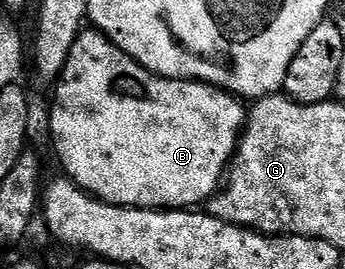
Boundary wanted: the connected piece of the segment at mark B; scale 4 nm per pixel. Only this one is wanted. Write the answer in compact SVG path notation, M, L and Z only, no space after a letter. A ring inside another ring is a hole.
M94 27L84 28L79 38L69 51L69 59L65 63L63 73L54 86L55 101L50 102L51 139L53 153L59 156L68 178L74 181L84 193L106 201L108 205L125 205L136 209L157 209L160 211L187 211L192 207L202 206L211 200L221 188L231 156L235 154L235 146L239 144L240 136L247 119L247 109L244 102L218 85L205 85L201 81L175 81L171 77L158 77L149 72L145 66L139 65L125 51L121 51L103 33Z

